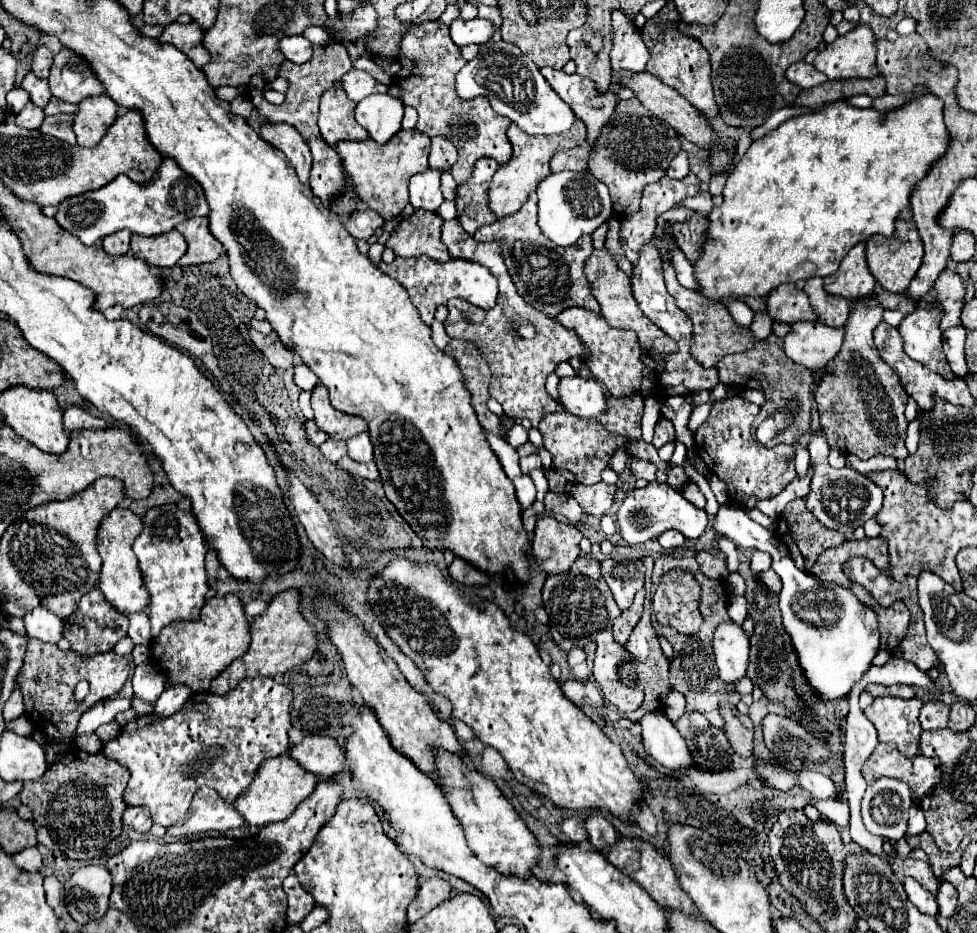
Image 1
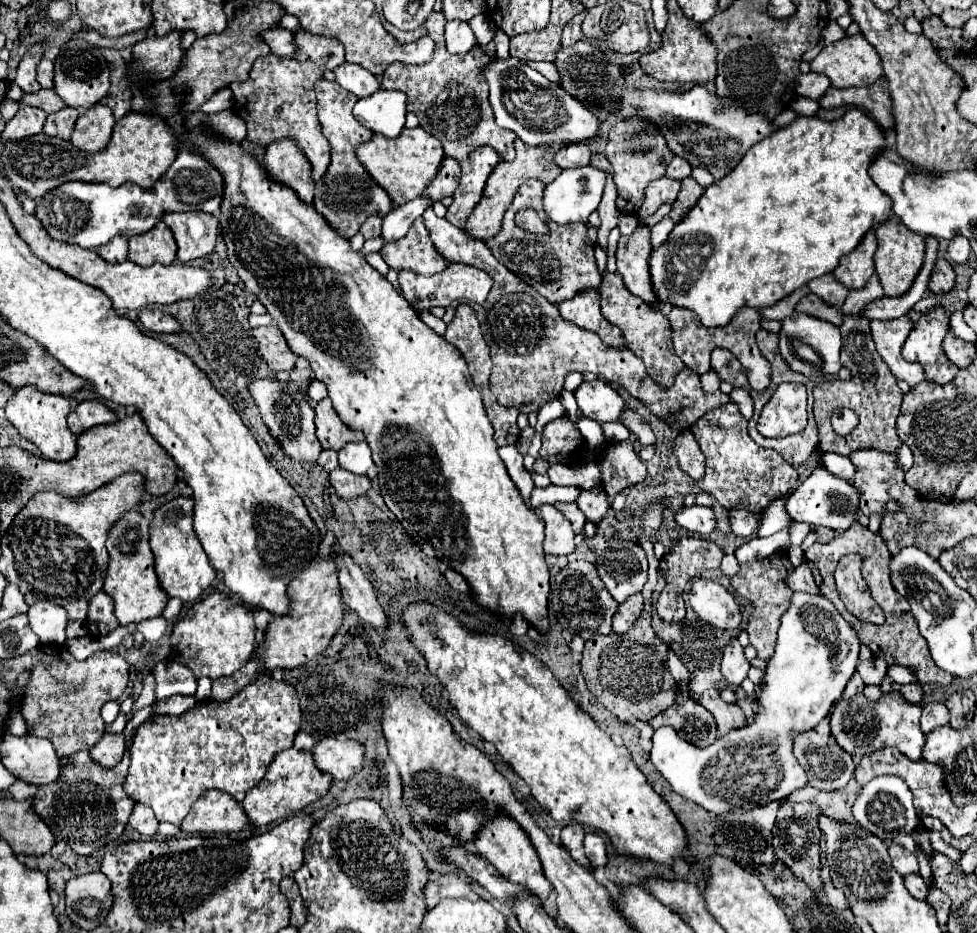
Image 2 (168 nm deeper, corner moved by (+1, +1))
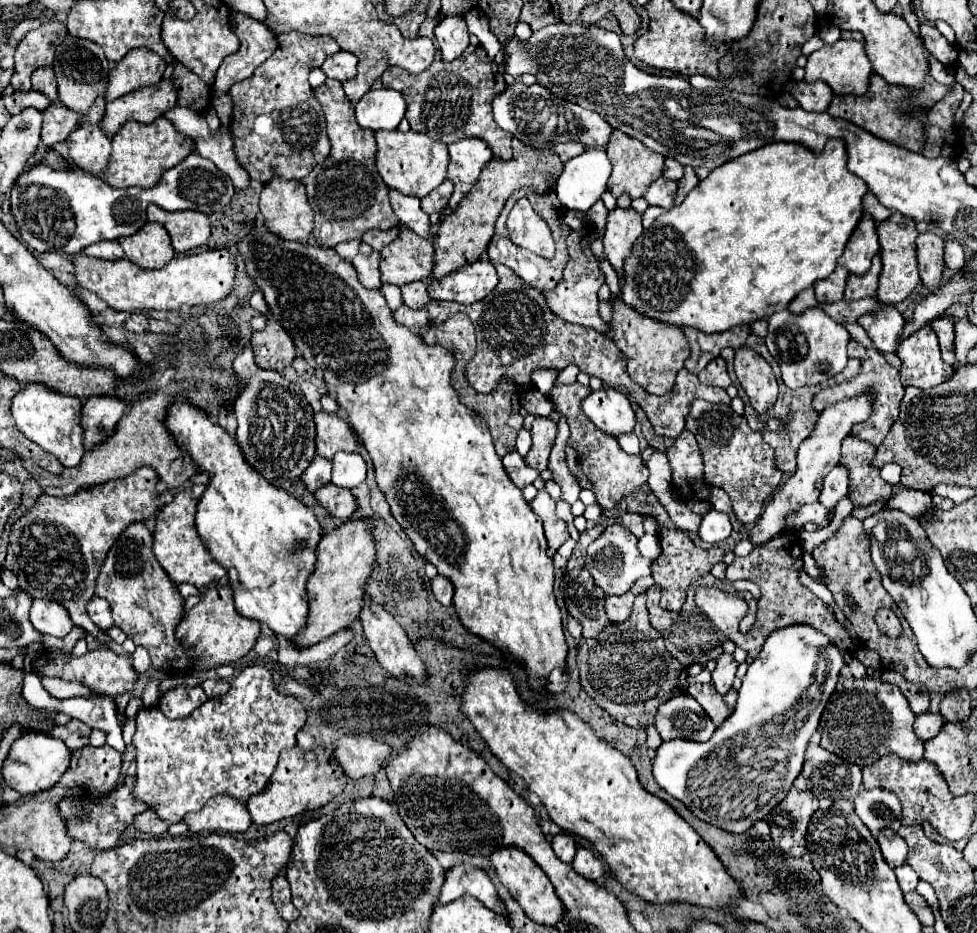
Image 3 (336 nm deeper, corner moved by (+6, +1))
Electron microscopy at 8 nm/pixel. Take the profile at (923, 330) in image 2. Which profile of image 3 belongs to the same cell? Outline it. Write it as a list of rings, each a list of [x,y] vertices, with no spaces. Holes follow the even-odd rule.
[[[929,324],[907,336],[899,344],[897,356],[903,362],[901,368],[903,386],[931,390],[933,386],[939,386],[953,376],[953,368],[943,362],[937,344],[937,334]]]

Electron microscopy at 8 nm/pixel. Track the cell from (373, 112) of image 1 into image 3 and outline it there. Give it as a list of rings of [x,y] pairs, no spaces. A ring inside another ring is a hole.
[[[389,88],[369,90],[355,106],[357,122],[369,130],[395,130],[405,116],[403,94]]]

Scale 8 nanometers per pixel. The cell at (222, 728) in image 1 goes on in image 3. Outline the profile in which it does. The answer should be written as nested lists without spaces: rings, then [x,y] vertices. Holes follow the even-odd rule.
[[[247,666],[235,678],[235,686],[231,690],[235,690],[235,700],[227,696],[211,698],[183,720],[169,720],[155,706],[143,708],[137,714],[137,732],[133,736],[137,780],[133,796],[147,804],[157,814],[157,818],[169,824],[181,822],[187,812],[201,810],[205,802],[217,794],[229,794],[245,804],[251,794],[257,794],[265,788],[277,766],[279,752],[283,748],[295,746],[295,734],[303,728],[307,712],[297,698],[279,694],[275,690],[273,676],[267,668]]]

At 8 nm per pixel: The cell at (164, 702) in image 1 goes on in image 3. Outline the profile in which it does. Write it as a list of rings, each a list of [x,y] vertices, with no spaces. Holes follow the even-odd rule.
[[[201,686],[195,688],[173,688],[165,694],[161,694],[159,698],[159,710],[167,716],[167,718],[187,718],[193,710],[197,710],[197,706],[201,706],[207,700],[205,692]]]

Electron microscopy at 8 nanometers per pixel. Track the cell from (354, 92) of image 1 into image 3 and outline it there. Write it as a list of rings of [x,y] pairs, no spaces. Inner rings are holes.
[[[337,52],[335,56],[329,56],[323,62],[321,70],[327,74],[327,78],[347,82],[357,76],[357,58],[349,52]]]

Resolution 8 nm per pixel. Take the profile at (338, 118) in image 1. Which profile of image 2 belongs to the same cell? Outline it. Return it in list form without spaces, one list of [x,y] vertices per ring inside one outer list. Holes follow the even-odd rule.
[[[318,80],[314,84],[314,90],[316,90],[318,118],[322,124],[322,132],[332,144],[330,166],[322,176],[322,180],[316,182],[314,208],[334,230],[338,230],[342,238],[350,240],[360,230],[362,220],[374,214],[380,214],[380,218],[384,218],[394,208],[394,204],[390,202],[386,190],[382,190],[382,186],[378,186],[374,180],[370,180],[370,174],[366,174],[364,166],[358,162],[356,146],[372,138],[372,130],[364,128],[352,116],[352,108],[358,102],[358,98],[348,90],[344,90],[338,82],[328,82],[328,80]]]

